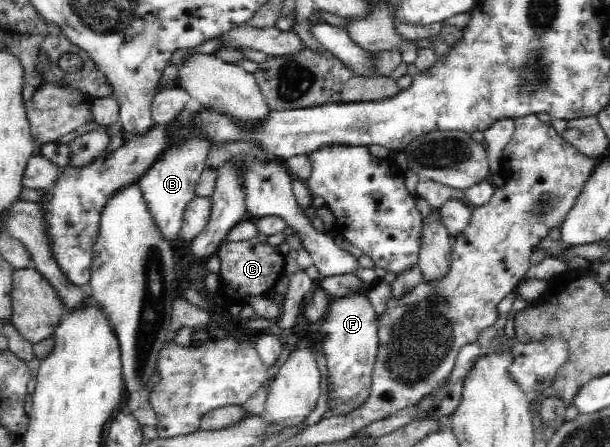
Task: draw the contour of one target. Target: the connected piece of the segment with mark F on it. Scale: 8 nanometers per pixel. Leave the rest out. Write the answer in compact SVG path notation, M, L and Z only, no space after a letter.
M346 294L329 304L326 322L320 332L322 352L330 370L330 400L334 414L347 415L366 402L379 350L378 320L366 294Z

